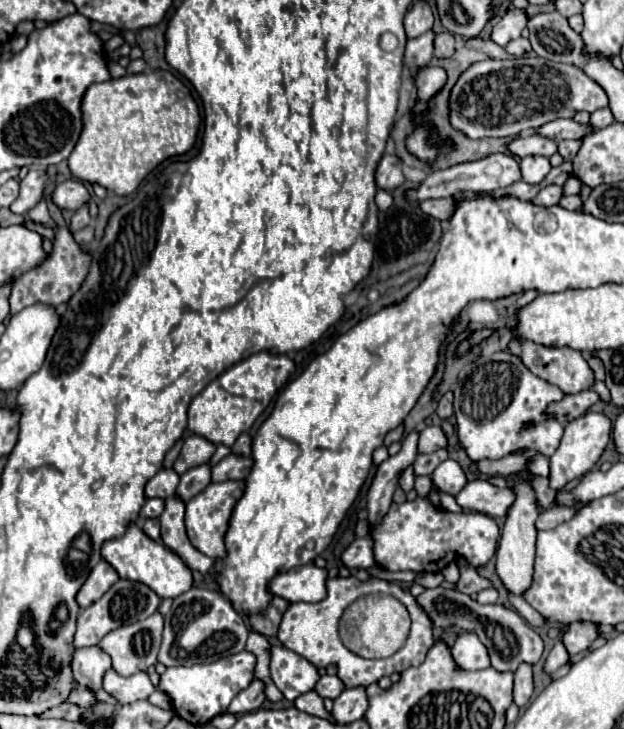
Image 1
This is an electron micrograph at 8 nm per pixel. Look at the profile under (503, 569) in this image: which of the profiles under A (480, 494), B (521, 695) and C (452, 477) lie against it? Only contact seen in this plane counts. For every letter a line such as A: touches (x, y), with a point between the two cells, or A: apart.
A: touches (511, 504)
B: apart
C: apart

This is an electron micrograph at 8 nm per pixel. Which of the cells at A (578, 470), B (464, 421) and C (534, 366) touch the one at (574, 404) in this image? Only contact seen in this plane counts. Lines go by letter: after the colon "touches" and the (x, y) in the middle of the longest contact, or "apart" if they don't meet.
A: touches (575, 418)
B: touches (553, 416)
C: touches (578, 392)

